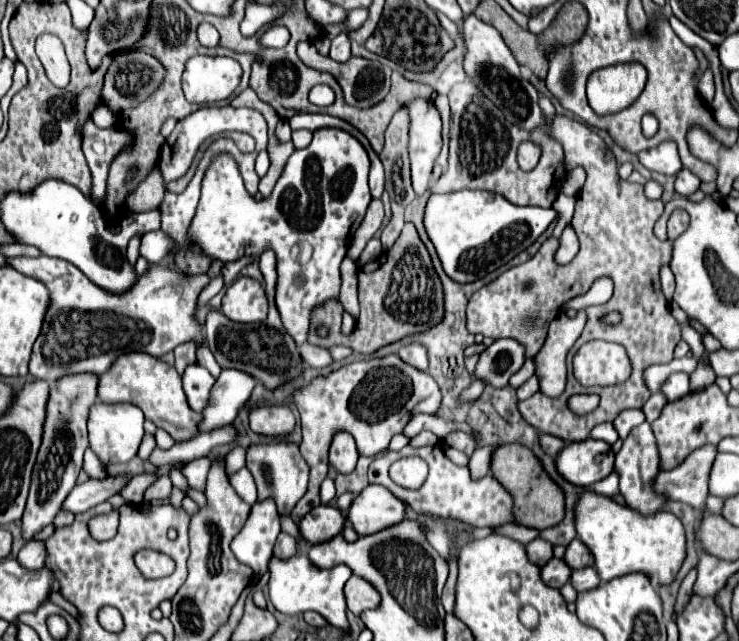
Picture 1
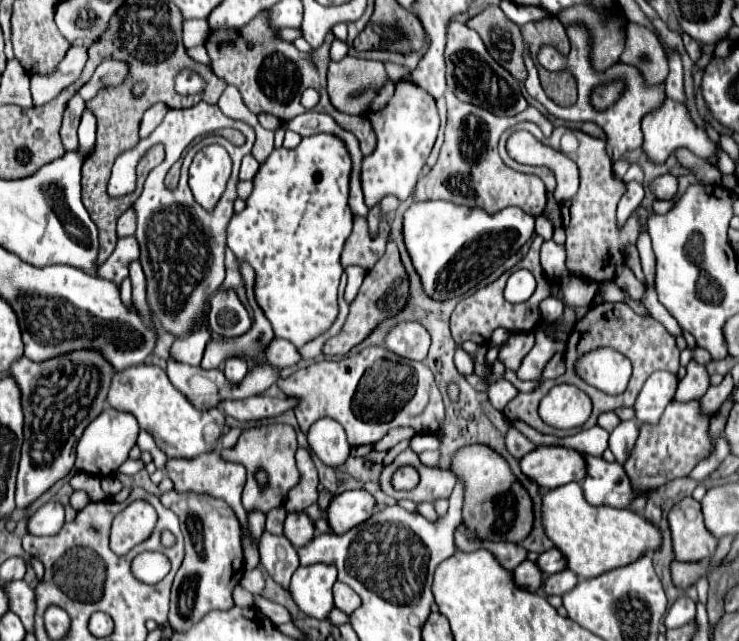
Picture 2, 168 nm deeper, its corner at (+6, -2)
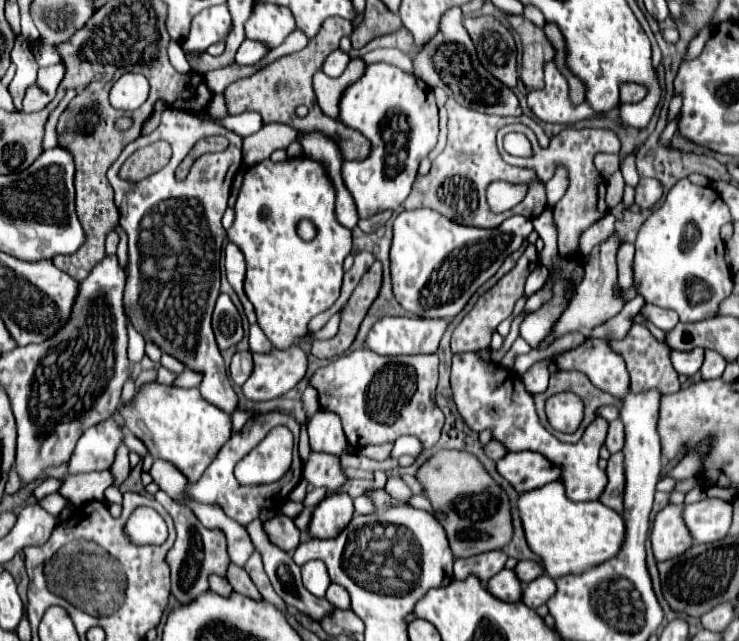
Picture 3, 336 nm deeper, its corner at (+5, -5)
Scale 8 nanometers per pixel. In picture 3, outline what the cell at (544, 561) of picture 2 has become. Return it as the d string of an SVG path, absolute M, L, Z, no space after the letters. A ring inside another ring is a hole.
M520 561L514 571L520 575L522 583L530 583L538 575L544 575L544 567L542 567L540 561Z

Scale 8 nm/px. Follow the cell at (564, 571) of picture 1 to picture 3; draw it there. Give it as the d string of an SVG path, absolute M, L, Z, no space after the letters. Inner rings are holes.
M502 569L502 573L494 575L486 587L502 601L516 603L522 599L522 583L512 569Z

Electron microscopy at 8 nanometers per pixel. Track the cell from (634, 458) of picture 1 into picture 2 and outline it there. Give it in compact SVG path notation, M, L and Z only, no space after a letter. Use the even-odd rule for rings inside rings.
M627 420L627 422L619 422L615 426L615 430L611 432L611 438L609 438L609 450L613 452L615 460L619 464L623 464L629 456L629 452L633 450L635 442L637 442L637 436L639 436L639 430L637 430L637 424L633 420Z

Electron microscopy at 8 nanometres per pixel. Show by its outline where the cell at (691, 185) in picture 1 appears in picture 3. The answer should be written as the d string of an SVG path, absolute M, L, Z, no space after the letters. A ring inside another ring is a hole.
M640 179L638 187L636 187L636 203L642 209L650 209L654 207L664 195L662 183L658 183L656 179Z

